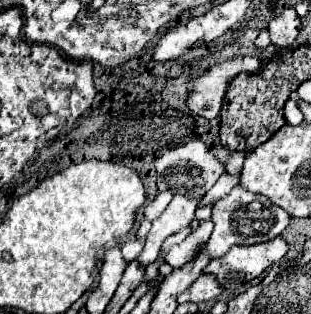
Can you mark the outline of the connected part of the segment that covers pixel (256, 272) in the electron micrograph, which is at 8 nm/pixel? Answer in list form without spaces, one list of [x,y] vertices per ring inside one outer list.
[[[275,237],[273,241],[249,245],[249,247],[233,247],[225,257],[213,259],[205,269],[205,273],[213,273],[227,291],[241,289],[245,283],[259,277],[273,263],[281,261],[289,251],[289,243],[283,237]]]

